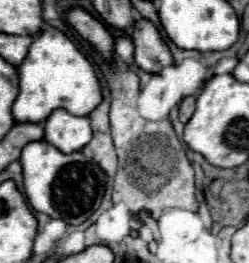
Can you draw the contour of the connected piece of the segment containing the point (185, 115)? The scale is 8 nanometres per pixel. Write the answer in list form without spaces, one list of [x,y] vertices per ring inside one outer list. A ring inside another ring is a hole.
[[[186,96],[186,98],[182,100],[182,104],[180,104],[180,122],[182,122],[182,124],[186,124],[186,122],[192,118],[192,114],[194,114],[194,104],[196,104],[196,98],[194,98],[194,96]]]

